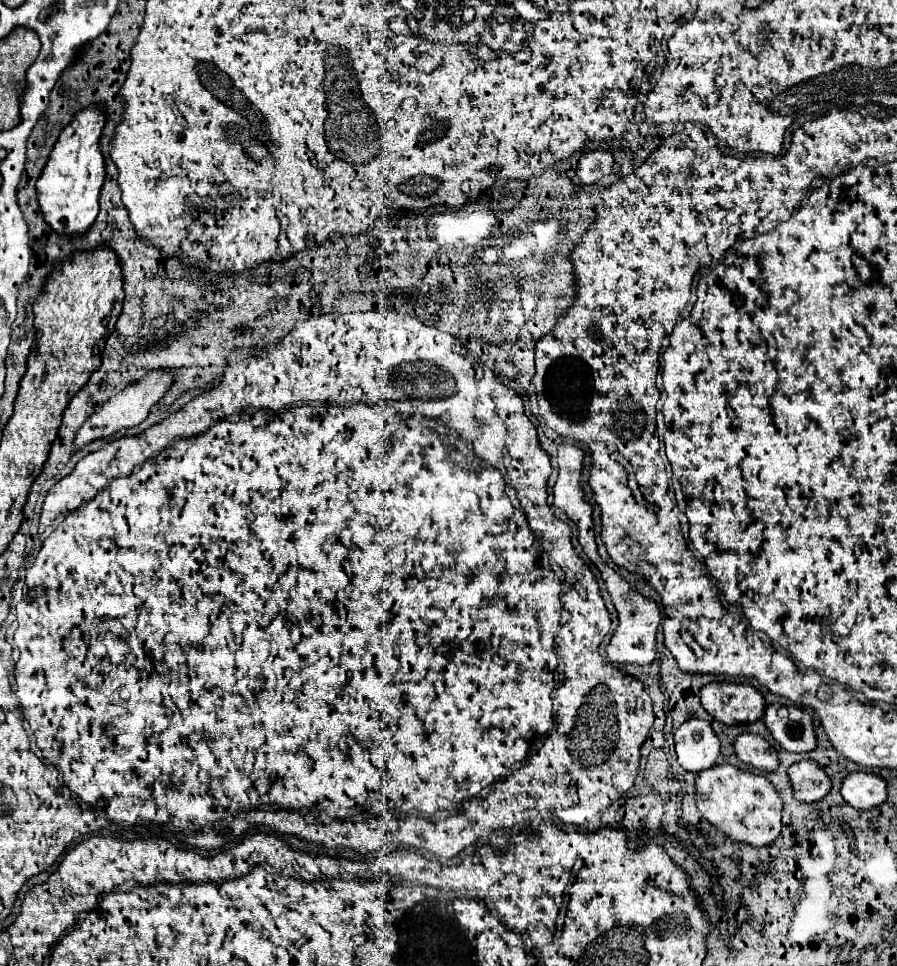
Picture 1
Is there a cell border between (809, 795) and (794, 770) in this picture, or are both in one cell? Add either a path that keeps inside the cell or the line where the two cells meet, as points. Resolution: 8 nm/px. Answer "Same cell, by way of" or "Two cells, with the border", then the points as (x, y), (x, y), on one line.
Same cell, by way of (799, 783)

